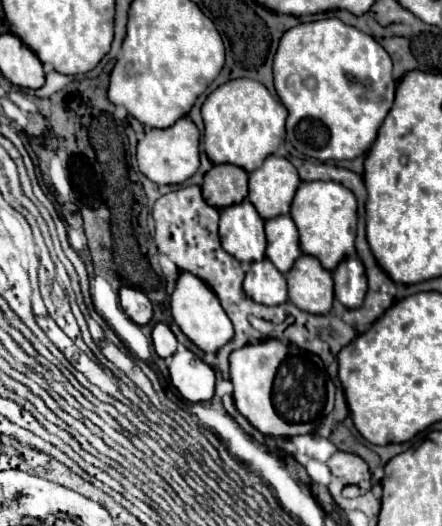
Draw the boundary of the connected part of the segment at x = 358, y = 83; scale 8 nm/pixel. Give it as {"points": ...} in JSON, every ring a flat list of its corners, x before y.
{"points":[[330,17,302,23,282,35,274,57,274,87,288,109,286,139,296,147,296,151,320,161,344,161,368,153,378,135,378,127,394,103,396,81,392,77,392,61,376,39,336,17]]}

